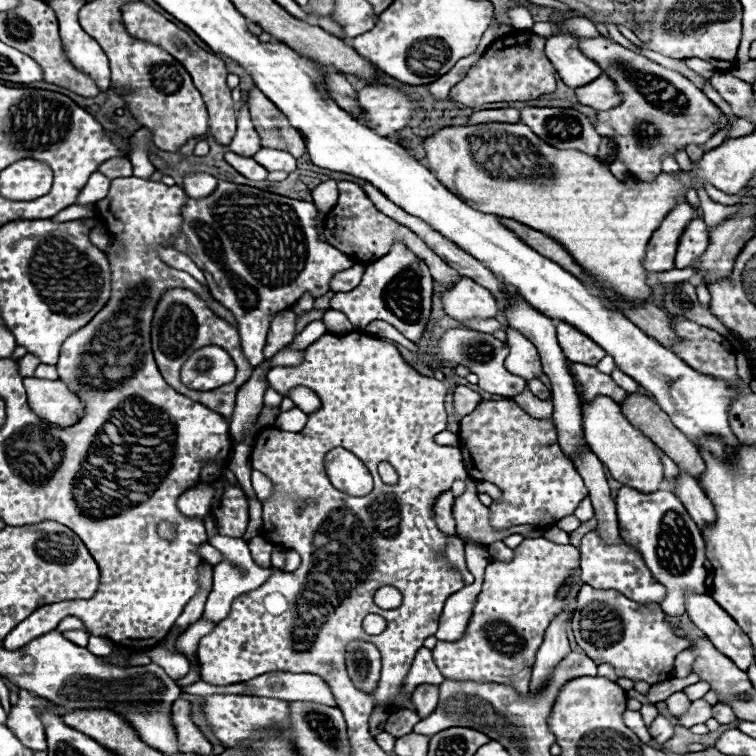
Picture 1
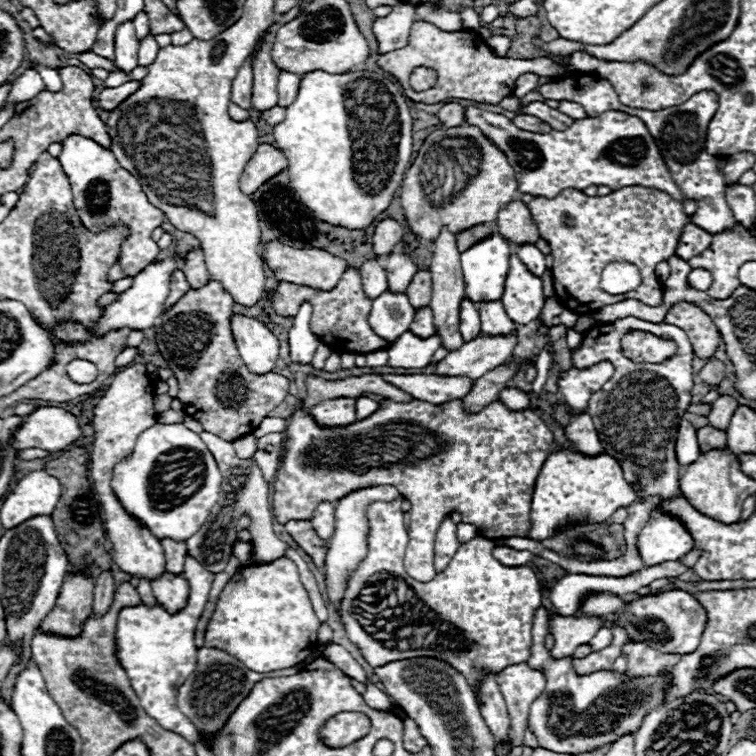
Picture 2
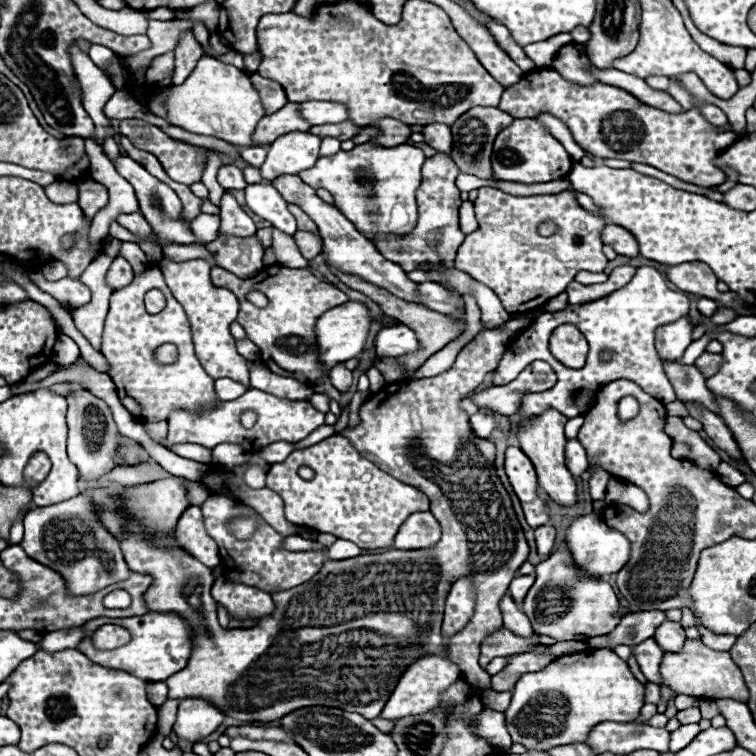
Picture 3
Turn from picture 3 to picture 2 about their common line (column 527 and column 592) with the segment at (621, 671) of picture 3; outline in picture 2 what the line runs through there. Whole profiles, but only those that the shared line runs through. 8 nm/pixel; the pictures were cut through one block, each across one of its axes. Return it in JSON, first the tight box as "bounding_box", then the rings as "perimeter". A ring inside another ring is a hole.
{"bounding_box":[528,606,666,754],"perimeter":[[[544,606],[534,612],[532,642],[528,666],[546,672],[546,688],[542,696],[532,704],[528,716],[528,730],[538,738],[540,748],[558,754],[588,752],[596,746],[608,744],[640,728],[642,718],[662,704],[666,684],[660,678],[642,678],[622,684],[624,674],[612,670],[594,672],[588,676],[578,676],[572,668],[572,658],[552,660],[550,652],[544,648],[544,636],[548,630],[548,618]]]}

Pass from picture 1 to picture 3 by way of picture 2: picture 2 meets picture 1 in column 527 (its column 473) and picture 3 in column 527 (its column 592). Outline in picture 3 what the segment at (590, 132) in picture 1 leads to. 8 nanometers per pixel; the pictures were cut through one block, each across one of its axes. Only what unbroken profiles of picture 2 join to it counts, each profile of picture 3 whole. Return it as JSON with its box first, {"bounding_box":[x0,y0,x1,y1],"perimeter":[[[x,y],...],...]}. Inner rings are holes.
{"bounding_box":[492,118,572,184],"perimeter":[[[516,118],[510,126],[506,126],[494,142],[492,152],[492,170],[498,180],[520,182],[520,184],[540,184],[552,182],[568,176],[572,170],[572,158],[564,150],[564,146],[548,132],[544,124],[536,118]]]}

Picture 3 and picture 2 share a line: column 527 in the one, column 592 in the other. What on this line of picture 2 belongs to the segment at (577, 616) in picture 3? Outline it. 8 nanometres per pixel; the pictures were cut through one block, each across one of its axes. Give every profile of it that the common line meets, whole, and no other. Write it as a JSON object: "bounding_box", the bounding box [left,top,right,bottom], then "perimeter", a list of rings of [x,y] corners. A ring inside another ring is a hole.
{"bounding_box":[578,590,706,654],"perimeter":[[[672,590],[660,596],[640,596],[632,602],[624,602],[620,596],[610,596],[610,594],[592,594],[582,610],[578,614],[594,614],[594,608],[598,610],[596,614],[606,616],[606,624],[620,622],[626,630],[628,636],[634,640],[642,640],[650,644],[650,648],[666,652],[666,654],[690,654],[700,646],[700,638],[706,630],[706,610],[698,604],[698,600],[682,590]],[[612,608],[612,610],[610,610]],[[668,614],[668,618],[666,618]],[[616,616],[616,618],[614,618]]]}

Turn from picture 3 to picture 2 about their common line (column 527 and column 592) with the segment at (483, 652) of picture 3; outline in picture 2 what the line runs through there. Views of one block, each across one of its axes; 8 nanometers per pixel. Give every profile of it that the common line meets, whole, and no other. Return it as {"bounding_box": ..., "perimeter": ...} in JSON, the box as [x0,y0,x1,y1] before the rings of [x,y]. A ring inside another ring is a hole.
{"bounding_box":[590,628,612,652],"perimeter":[[[600,628],[598,632],[596,632],[596,636],[590,640],[590,648],[592,648],[592,652],[598,652],[598,650],[602,650],[602,648],[606,648],[606,646],[610,646],[610,642],[612,642],[612,628]]]}

